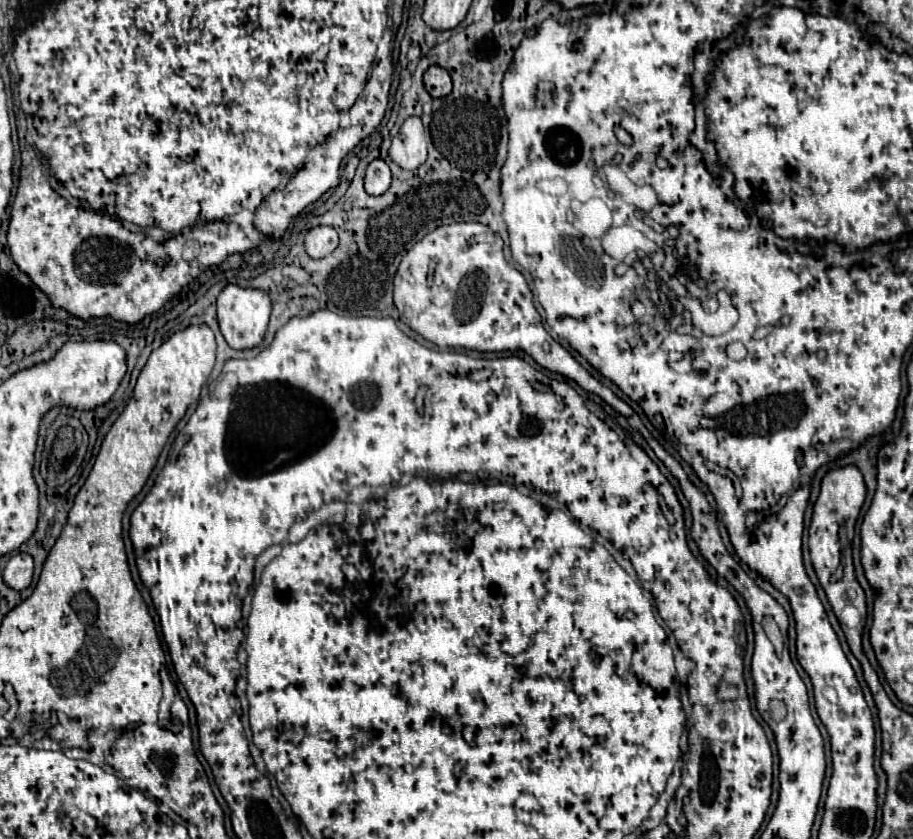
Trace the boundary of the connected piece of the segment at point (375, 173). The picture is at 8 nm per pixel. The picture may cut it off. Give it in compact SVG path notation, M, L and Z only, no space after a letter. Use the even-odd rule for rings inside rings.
M375 159L365 171L365 191L369 195L383 195L391 185L391 171L383 159Z

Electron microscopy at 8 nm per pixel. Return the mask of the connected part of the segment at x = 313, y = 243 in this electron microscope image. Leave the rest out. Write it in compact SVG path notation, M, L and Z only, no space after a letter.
M329 225L313 227L305 235L305 249L307 249L307 255L313 257L313 259L321 259L321 257L333 253L337 243L339 243L337 231L333 227L329 227Z

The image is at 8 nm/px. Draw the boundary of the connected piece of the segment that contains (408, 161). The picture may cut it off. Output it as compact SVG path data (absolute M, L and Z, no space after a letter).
M409 117L393 137L389 157L403 169L417 169L427 159L427 133L419 117Z

